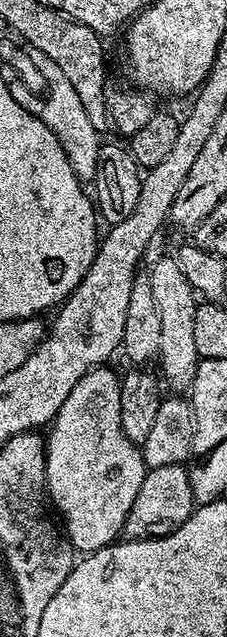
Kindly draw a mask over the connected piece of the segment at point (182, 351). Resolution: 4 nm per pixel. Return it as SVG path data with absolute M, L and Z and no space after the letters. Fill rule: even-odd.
M169 257L169 259L159 260L154 265L153 272L148 272L147 278L151 285L151 293L155 296L155 305L159 305L160 378L166 388L169 386L173 390L170 392L188 392L195 381L199 362L199 356L195 349L195 309L199 302L198 296L187 281L187 277L181 266L178 265L176 258Z

